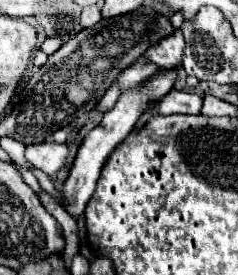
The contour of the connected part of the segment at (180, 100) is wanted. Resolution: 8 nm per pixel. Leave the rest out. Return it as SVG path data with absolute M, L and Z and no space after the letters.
M172 88L158 104L158 114L200 114L202 96Z

